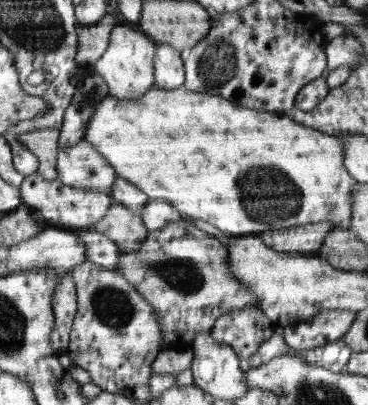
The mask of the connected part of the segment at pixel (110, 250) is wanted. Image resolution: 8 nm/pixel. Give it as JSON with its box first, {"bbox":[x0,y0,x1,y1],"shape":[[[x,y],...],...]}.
{"bbox":[77,229,120,270],"shape":[[[95,229],[79,230],[77,235],[86,245],[86,259],[111,270],[118,269],[120,250],[104,233]]]}

